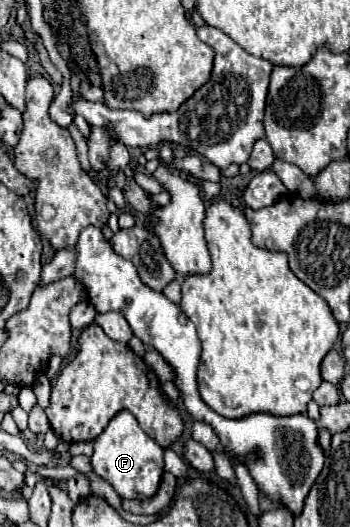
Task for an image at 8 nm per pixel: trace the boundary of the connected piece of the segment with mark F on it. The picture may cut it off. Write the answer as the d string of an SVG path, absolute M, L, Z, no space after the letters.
M121 409L105 427L105 431L93 441L93 457L91 457L91 465L93 471L97 475L101 475L103 479L107 479L115 491L123 497L123 499L145 499L145 497L153 497L153 493L157 493L157 485L161 483L161 473L163 473L163 449L161 445L157 445L137 423L135 415L127 409Z

